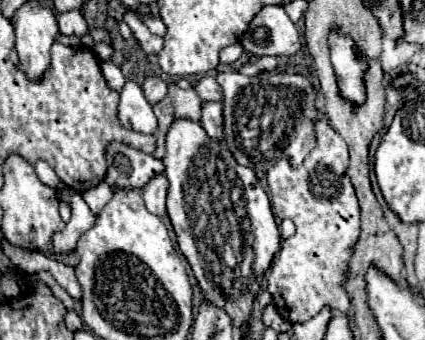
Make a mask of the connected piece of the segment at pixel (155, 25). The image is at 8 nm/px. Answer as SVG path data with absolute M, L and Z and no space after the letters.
M141 16L141 20L143 20L143 22L147 24L147 28L149 28L153 34L157 34L157 36L163 36L163 34L167 32L163 20L157 18L157 16Z

